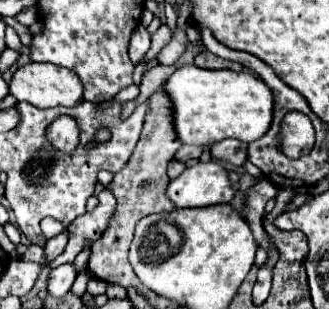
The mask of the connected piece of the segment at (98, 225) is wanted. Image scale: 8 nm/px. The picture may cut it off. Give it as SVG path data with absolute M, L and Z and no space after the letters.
M101 190L101 192L97 194L97 198L99 198L99 204L95 206L95 210L85 212L83 216L79 216L79 218L71 224L71 228L69 228L69 232L71 232L69 244L67 244L67 248L65 248L63 254L60 254L52 262L47 263L51 269L65 264L65 262L73 262L75 256L77 256L87 244L91 246L93 242L99 240L99 236L103 236L105 226L109 224L111 214L115 212L115 196L113 196L111 192L107 192L107 190Z

